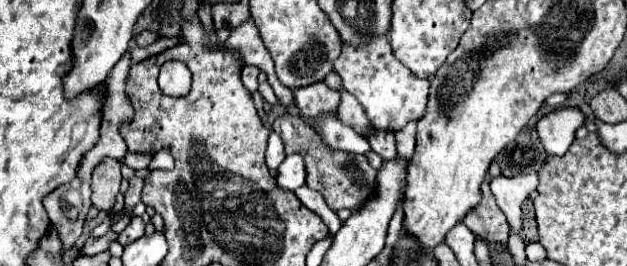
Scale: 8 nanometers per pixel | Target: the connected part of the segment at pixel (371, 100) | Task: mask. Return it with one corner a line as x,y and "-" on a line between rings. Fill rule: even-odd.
367,36
367,40
359,46
341,42
341,54
335,60
333,70
343,78
345,90
361,102
377,130
397,132
407,122
419,120
425,114
429,80
415,78
411,70
395,58
387,36

